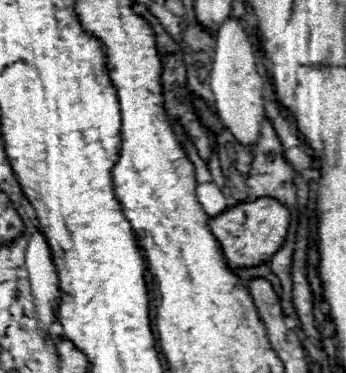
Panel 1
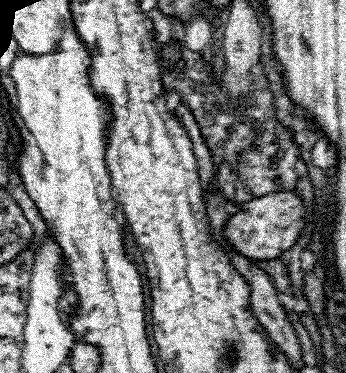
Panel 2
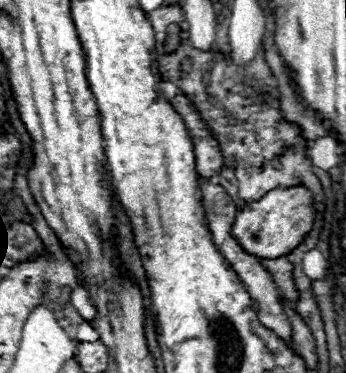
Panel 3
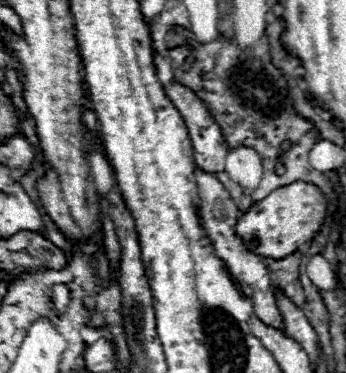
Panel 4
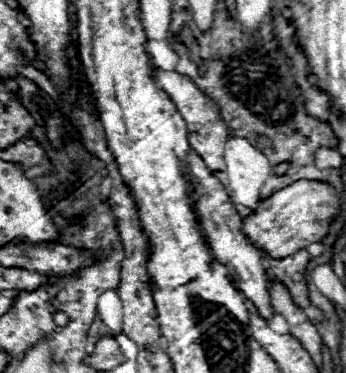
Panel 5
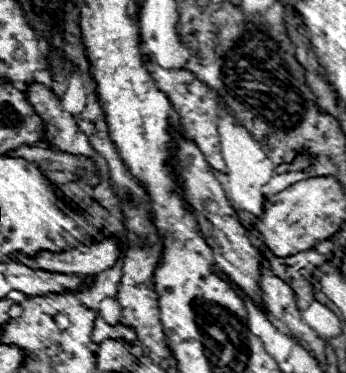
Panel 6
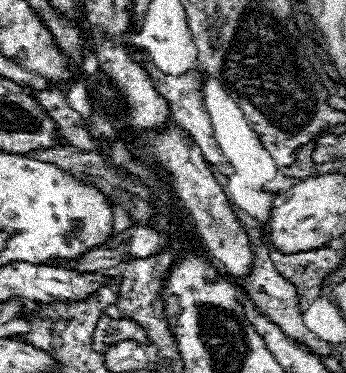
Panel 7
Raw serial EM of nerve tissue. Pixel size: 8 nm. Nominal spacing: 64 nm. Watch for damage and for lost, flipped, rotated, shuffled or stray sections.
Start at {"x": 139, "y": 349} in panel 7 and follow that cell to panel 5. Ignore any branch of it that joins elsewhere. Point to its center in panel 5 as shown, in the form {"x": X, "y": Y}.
{"x": 107, "y": 356}

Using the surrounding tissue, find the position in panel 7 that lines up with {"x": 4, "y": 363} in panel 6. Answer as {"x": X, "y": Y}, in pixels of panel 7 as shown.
{"x": 4, "y": 363}

